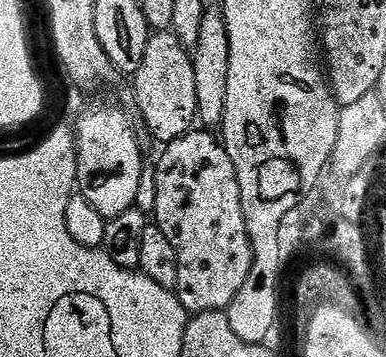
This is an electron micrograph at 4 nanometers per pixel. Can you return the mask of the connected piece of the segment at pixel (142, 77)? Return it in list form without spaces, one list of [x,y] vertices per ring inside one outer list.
[[[169,31],[151,32],[148,43],[144,47],[144,59],[140,59],[140,67],[132,75],[134,81],[134,101],[138,104],[138,113],[146,124],[146,129],[161,143],[169,143],[180,139],[195,128],[198,121],[198,104],[196,103],[196,71],[191,50],[185,49]]]

